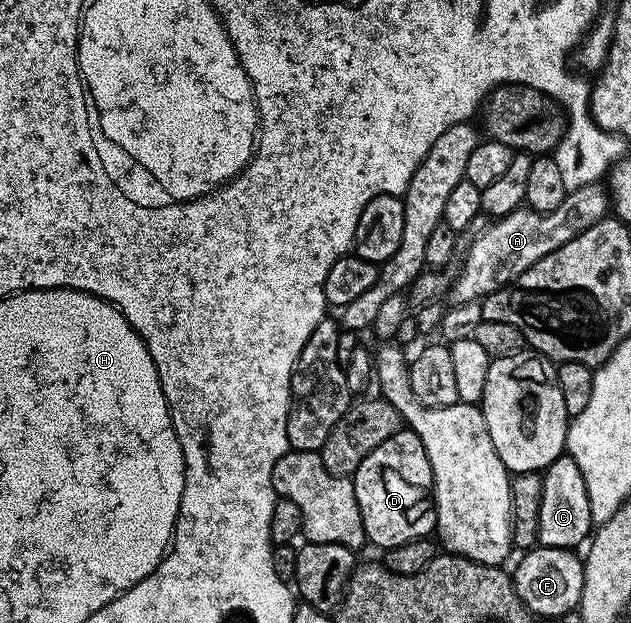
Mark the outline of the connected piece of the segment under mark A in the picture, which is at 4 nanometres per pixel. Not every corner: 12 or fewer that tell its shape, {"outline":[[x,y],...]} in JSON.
{"outline":[[608,188],[568,190],[480,230],[448,291],[453,305],[513,284],[602,221]]}

